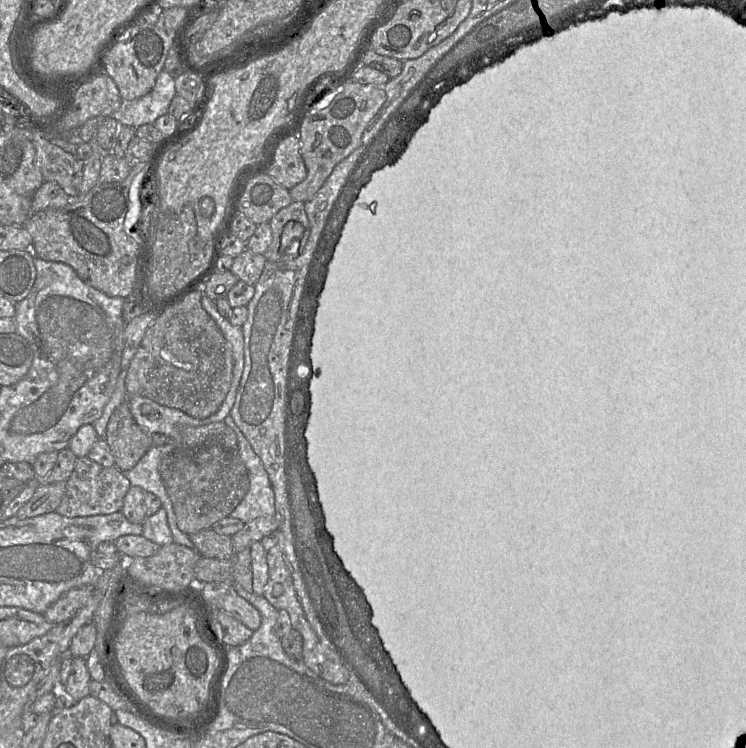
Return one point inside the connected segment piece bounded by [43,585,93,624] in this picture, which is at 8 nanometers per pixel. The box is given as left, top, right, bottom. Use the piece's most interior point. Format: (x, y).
(69, 603)

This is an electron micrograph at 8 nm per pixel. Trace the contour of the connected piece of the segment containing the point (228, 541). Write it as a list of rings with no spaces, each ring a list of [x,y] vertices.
[[[212,528],[190,534],[189,539],[201,557],[232,561],[235,555],[231,536],[218,534]]]

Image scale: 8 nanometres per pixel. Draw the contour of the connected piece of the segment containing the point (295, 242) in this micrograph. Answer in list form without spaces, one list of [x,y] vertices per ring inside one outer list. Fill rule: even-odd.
[[[292,201],[280,209],[269,221],[272,242],[263,254],[267,261],[288,261],[304,250],[310,235],[309,220],[304,202]]]

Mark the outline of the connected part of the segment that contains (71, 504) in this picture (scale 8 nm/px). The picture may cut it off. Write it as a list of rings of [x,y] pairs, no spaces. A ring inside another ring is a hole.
[[[88,456],[77,458],[75,467],[66,481],[66,491],[56,512],[66,517],[111,514],[121,511],[124,497],[132,486],[115,465],[104,467]]]

